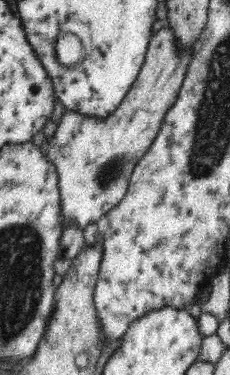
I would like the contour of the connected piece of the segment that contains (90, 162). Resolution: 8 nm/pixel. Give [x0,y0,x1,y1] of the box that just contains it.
[40,27,192,232]

